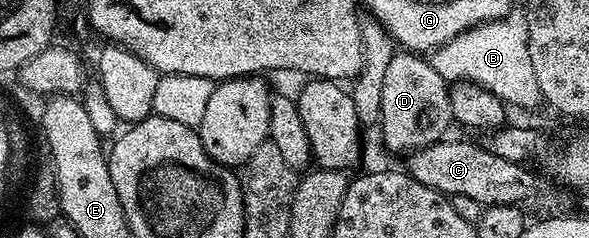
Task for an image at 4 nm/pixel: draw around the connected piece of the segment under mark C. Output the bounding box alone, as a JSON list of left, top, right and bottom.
[404,139,546,210]

